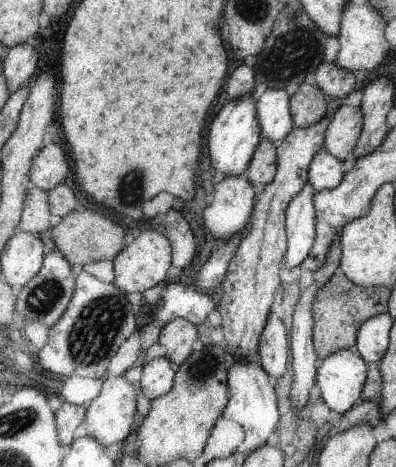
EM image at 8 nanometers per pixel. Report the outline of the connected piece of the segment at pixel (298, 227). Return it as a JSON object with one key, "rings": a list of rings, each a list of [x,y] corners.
{"rings":[[[308,183],[288,206],[285,227],[289,231],[289,251],[285,255],[287,272],[292,272],[307,259],[316,236],[315,189]]]}

